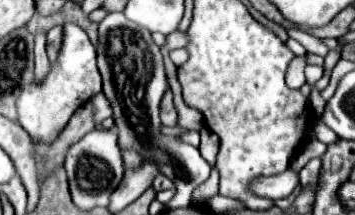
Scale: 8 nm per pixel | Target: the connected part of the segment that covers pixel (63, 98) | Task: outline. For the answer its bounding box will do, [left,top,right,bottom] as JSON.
[17,22,101,146]

